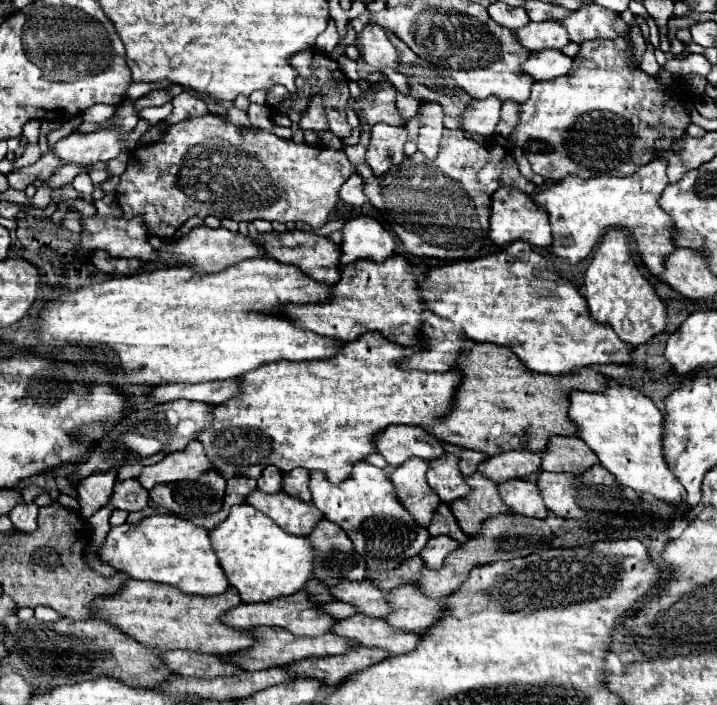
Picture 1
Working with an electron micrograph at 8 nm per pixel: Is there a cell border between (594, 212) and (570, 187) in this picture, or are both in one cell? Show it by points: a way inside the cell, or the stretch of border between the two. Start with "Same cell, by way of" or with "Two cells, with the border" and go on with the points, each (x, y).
Same cell, by way of (576, 206)

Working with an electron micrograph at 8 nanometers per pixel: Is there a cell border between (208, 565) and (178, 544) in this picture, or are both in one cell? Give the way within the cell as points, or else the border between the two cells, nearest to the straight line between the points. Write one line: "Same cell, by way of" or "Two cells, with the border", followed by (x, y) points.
Same cell, by way of (208, 563)

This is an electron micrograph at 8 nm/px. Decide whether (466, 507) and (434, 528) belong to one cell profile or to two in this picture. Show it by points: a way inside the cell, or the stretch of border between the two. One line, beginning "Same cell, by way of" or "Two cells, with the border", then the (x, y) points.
Two cells, with the border (449, 503), (450, 508), (453, 510), (453, 513), (457, 516), (458, 524), (461, 526), (462, 532), (464, 532), (464, 534), (467, 534), (469, 537)

